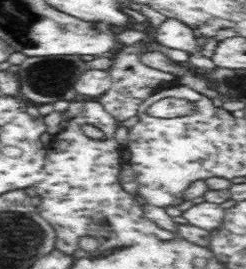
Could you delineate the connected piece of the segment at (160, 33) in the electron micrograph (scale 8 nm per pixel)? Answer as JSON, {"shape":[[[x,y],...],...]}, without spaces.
{"shape":[[[167,17],[155,30],[157,43],[167,46],[167,48],[186,52],[188,54],[187,61],[193,66],[204,70],[216,68],[212,58],[202,53],[202,47],[197,44],[194,30],[184,22]]]}

